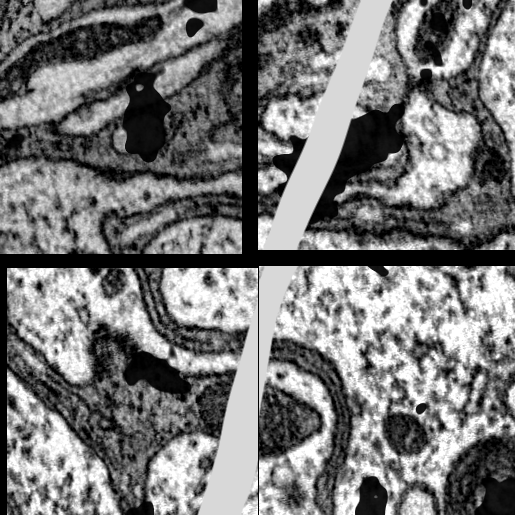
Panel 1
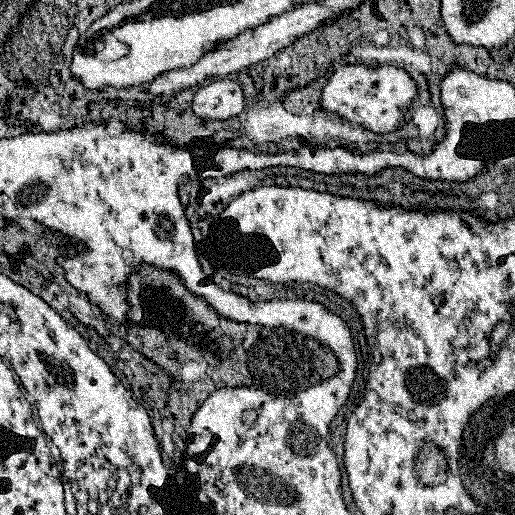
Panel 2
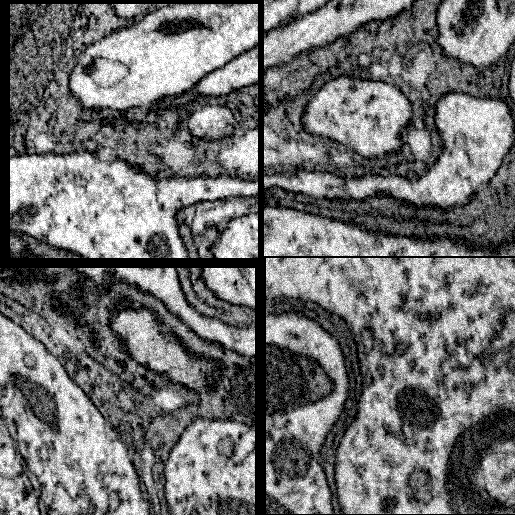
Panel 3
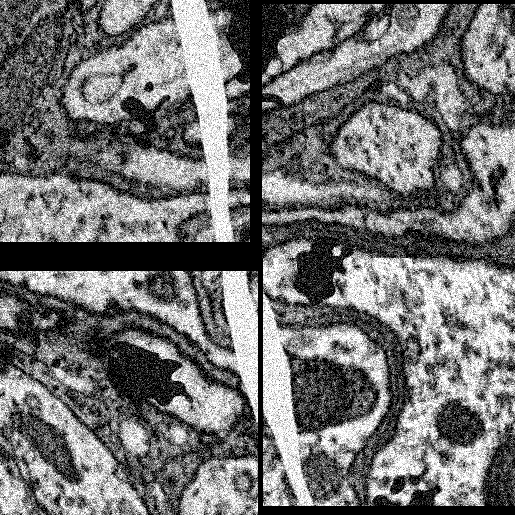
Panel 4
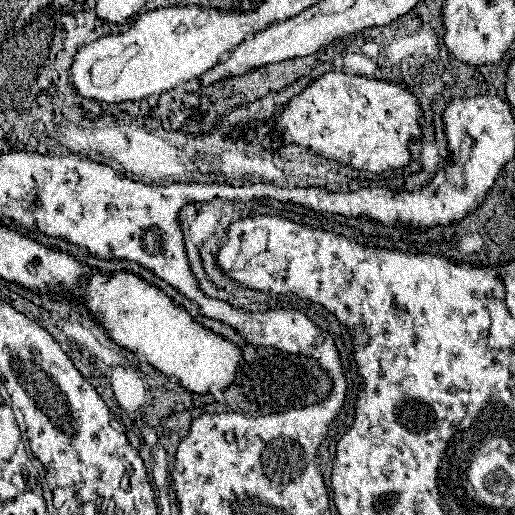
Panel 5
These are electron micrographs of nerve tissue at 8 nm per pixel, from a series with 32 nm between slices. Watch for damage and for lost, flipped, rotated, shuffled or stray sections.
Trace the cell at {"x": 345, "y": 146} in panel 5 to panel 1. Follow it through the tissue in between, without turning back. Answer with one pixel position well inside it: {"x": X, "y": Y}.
{"x": 302, "y": 121}

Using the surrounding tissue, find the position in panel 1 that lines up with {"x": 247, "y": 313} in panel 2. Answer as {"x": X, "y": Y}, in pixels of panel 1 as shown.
{"x": 200, "y": 360}

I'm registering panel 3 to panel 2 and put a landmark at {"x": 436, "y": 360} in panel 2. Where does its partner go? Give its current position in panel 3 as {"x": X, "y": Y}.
{"x": 425, "y": 380}

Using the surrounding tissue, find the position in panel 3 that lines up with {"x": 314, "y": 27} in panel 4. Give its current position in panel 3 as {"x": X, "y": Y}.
{"x": 274, "y": 0}

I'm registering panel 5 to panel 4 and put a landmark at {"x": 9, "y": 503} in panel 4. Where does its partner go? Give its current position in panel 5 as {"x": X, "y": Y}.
{"x": 2, "y": 453}

